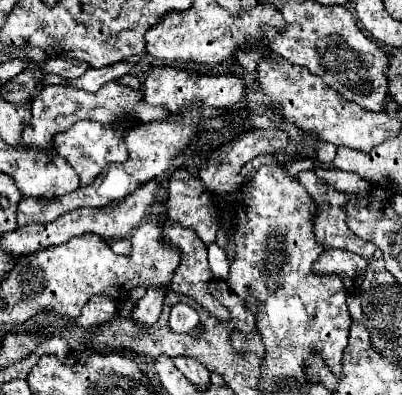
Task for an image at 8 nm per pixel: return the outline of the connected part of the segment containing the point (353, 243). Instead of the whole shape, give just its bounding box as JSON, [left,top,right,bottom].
[299,170,377,258]

